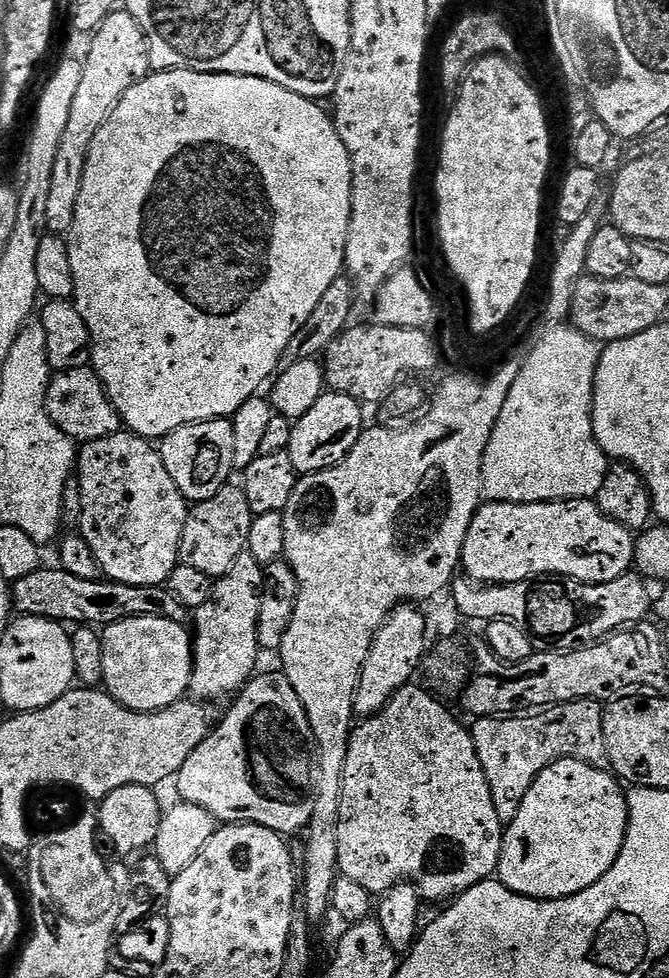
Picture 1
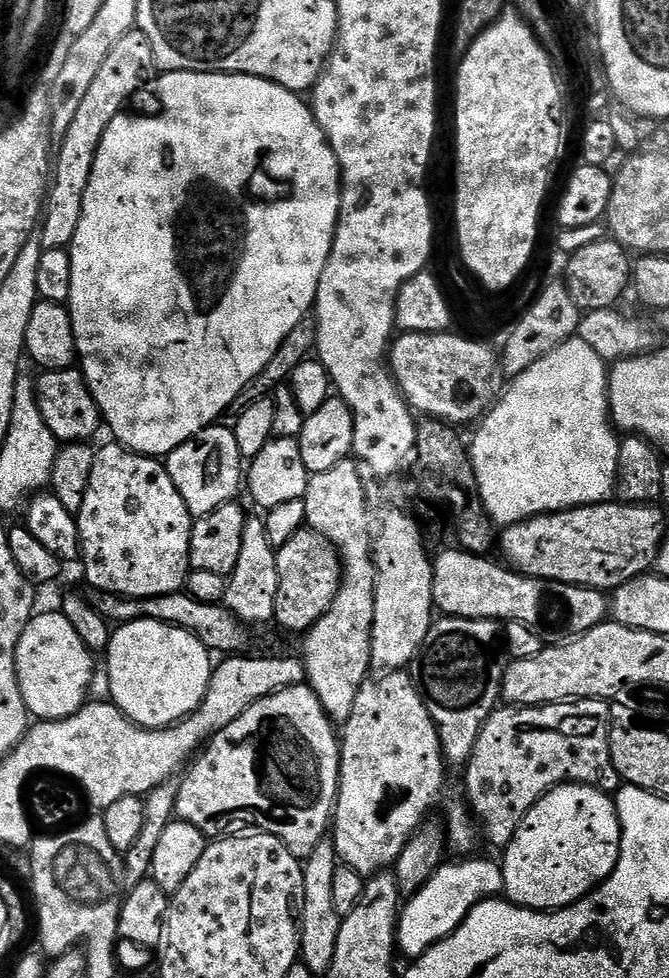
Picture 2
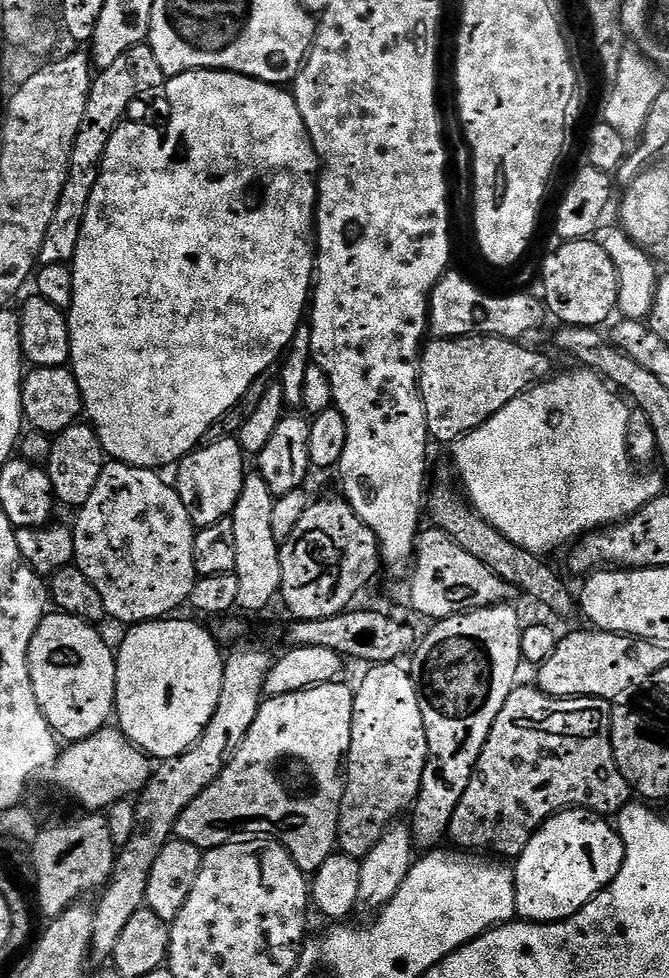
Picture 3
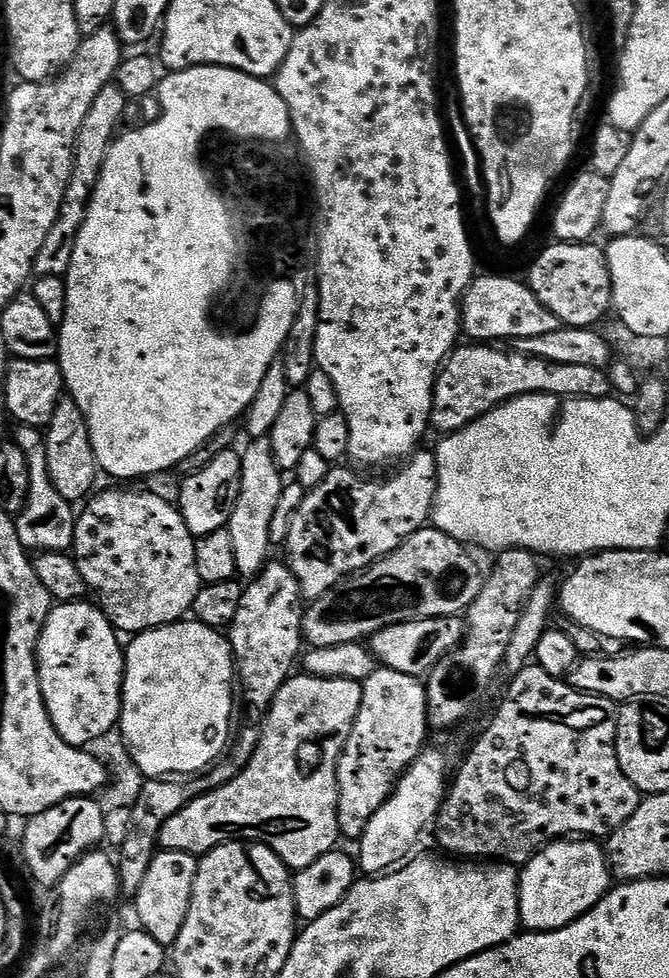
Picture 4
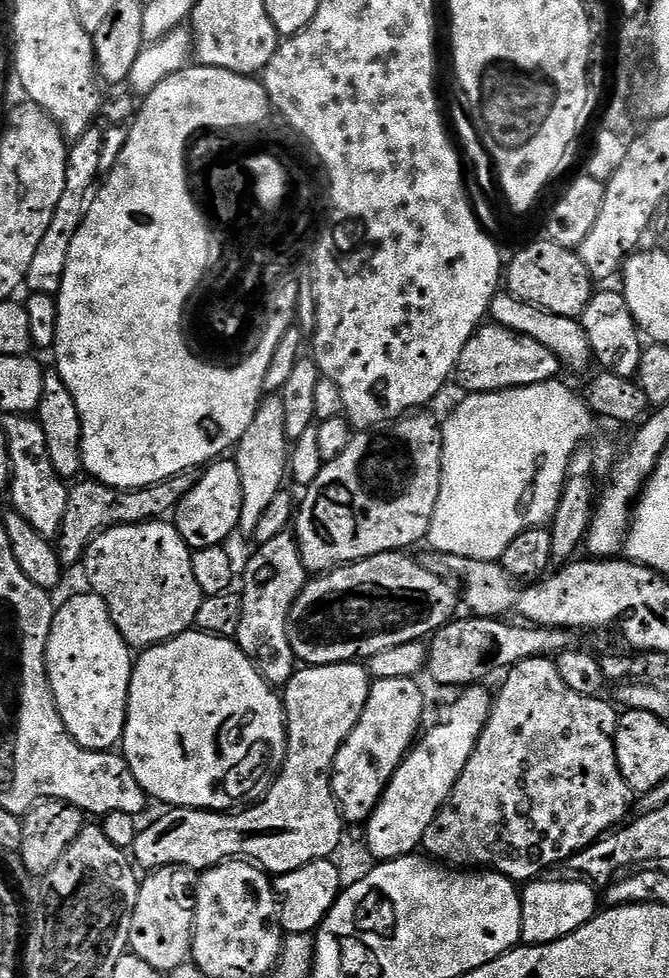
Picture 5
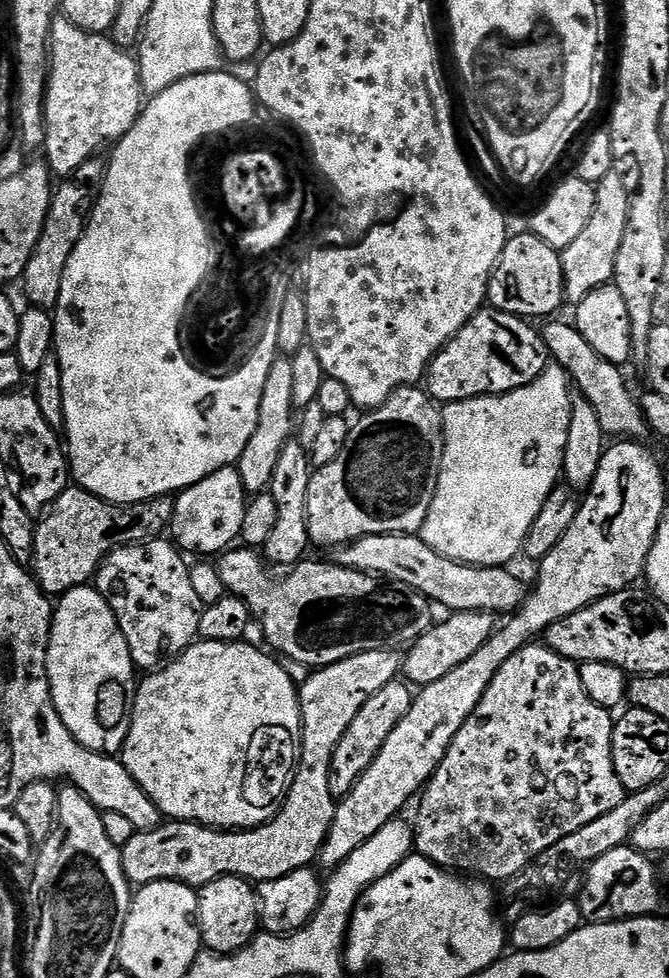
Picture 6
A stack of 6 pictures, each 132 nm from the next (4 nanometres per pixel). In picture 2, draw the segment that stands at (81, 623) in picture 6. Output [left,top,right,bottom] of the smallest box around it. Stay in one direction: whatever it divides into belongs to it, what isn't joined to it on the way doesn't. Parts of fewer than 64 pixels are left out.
[16,611,93,721]

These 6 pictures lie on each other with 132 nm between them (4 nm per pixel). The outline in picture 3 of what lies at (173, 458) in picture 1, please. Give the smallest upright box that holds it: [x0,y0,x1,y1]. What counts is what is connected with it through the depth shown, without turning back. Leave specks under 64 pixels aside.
[174,438,246,528]

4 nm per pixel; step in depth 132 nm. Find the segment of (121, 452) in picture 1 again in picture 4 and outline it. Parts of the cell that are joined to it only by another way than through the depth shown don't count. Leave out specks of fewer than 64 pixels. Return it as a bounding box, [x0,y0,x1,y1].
[71,486,202,634]

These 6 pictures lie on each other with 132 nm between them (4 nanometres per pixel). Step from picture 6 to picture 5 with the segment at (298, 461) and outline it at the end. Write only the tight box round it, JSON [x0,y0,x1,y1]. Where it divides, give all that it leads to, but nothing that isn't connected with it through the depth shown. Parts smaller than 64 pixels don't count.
[234,531,310,686]

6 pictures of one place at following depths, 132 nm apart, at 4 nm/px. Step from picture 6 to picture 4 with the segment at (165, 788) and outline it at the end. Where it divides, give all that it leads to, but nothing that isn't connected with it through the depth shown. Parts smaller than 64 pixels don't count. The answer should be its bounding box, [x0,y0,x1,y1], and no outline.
[118,618,237,778]

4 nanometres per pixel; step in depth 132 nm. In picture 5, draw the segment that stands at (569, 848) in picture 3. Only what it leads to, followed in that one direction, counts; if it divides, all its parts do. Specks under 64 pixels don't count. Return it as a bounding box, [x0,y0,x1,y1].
[520,878,598,944]

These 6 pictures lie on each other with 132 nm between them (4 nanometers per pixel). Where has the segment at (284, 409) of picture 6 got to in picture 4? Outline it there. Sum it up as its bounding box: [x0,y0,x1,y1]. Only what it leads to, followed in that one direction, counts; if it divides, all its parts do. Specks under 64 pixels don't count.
[227,439,286,578]

